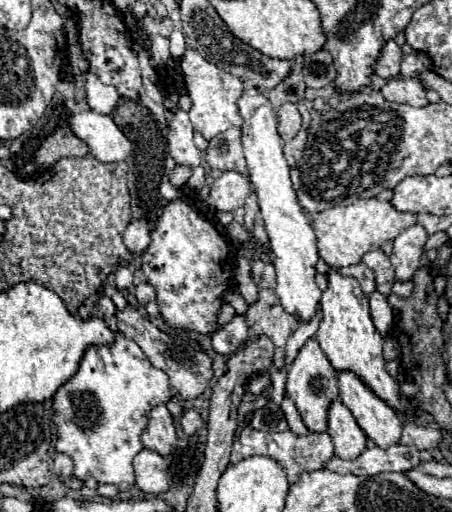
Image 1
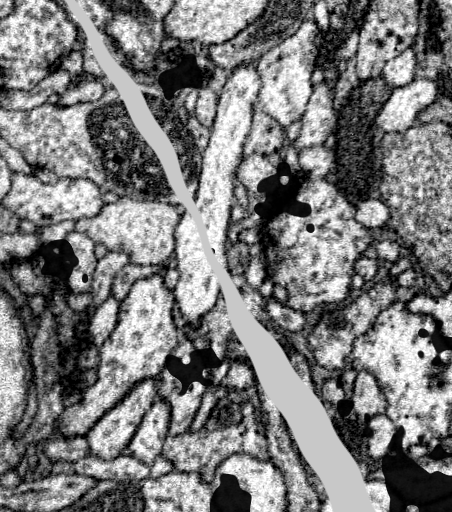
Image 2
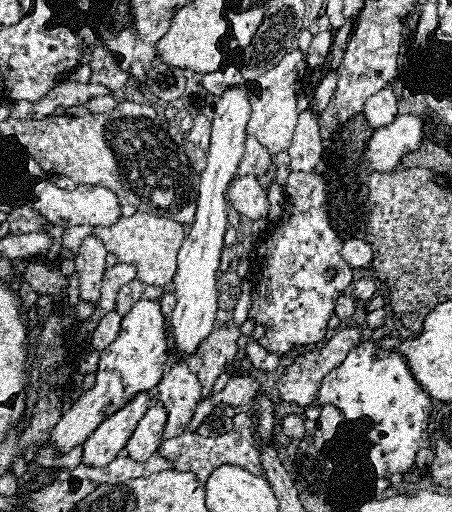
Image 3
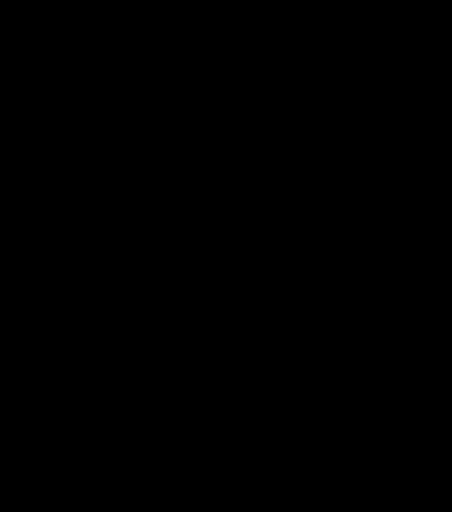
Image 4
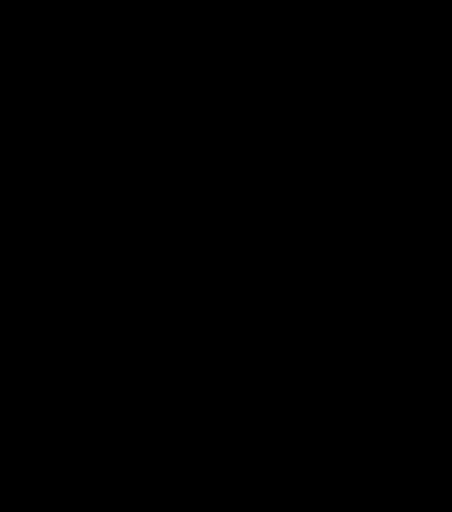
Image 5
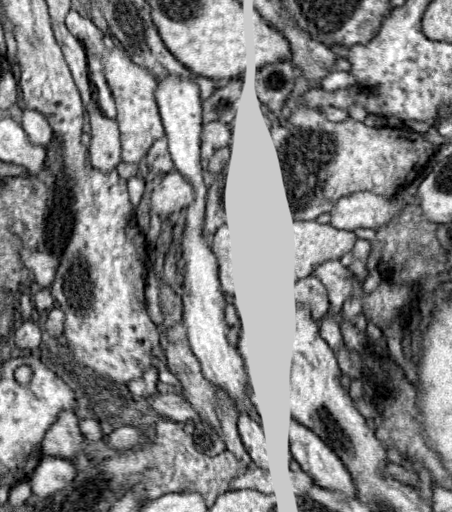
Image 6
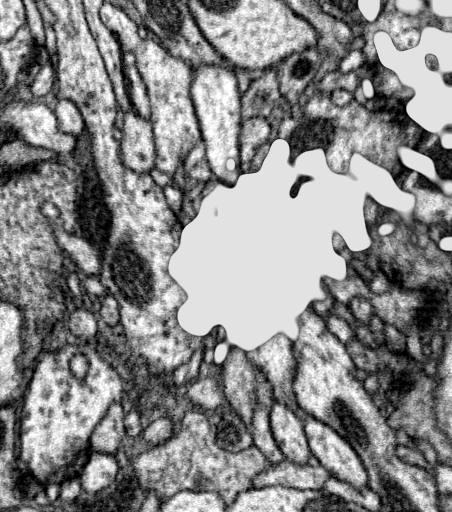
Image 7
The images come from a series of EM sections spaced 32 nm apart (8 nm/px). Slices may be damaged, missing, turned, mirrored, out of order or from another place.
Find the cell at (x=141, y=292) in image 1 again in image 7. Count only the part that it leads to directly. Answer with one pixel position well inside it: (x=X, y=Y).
(x=110, y=314)

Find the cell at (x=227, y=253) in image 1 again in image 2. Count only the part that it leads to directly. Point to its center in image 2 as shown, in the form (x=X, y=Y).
(x=308, y=243)

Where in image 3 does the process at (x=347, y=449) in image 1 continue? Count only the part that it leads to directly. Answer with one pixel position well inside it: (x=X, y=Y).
(x=142, y=446)

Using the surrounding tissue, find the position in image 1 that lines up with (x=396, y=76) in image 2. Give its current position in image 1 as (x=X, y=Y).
(x=105, y=105)

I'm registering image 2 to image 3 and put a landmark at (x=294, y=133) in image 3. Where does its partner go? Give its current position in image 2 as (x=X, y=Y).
(x=309, y=104)

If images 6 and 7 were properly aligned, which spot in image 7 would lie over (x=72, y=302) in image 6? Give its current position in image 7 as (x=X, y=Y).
(x=127, y=291)

